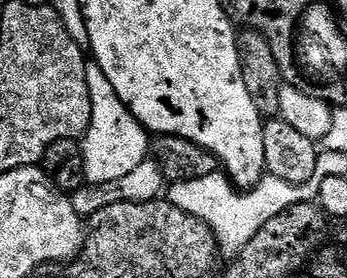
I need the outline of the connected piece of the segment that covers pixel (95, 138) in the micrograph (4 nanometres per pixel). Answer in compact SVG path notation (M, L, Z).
M89 58L85 61L87 70L87 90L91 94L91 122L80 141L85 162L85 179L90 184L116 182L126 174L131 174L135 166L139 166L150 155L151 136L145 127L137 121L135 114L127 110L123 98L115 94L115 86L99 70L96 60Z

